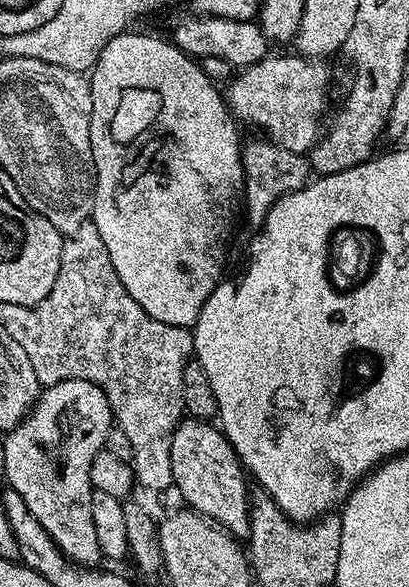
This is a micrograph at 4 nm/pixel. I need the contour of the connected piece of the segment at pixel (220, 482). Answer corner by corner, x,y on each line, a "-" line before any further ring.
205,419
182,420
171,439
171,471
173,485
188,508
226,529
232,537
248,538
251,485
237,452
216,424

